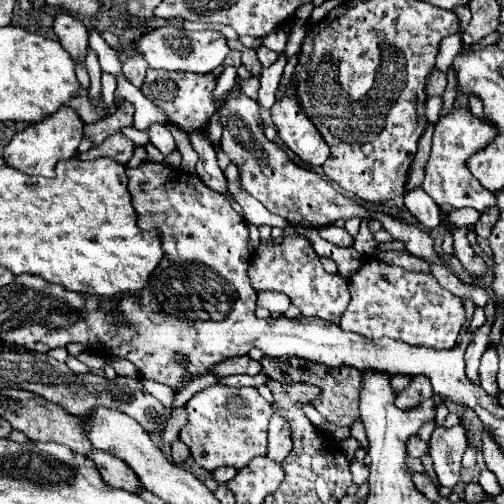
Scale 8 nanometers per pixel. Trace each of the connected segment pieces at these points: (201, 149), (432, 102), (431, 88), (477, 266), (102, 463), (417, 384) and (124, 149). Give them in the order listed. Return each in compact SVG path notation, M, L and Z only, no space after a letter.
M202 135L202 137L192 137L190 143L192 143L194 151L200 155L200 161L198 161L198 165L196 165L196 167L198 167L198 177L200 177L210 189L214 189L214 191L218 191L218 193L228 193L232 209L244 216L242 208L238 205L238 201L236 201L236 199L230 195L230 191L228 191L228 183L226 183L224 173L222 173L220 167L218 167L218 159L216 159L216 151L214 151L212 143L206 139L206 135Z
M427 96L426 98L426 118L430 123L438 121L438 115L442 108L442 98L440 96Z
M432 69L428 75L428 85L426 85L426 93L428 95L442 95L446 87L446 73Z
M456 229L454 231L454 255L460 259L460 263L474 273L474 277L482 277L484 273L484 261L474 253L474 249L468 243L468 229Z
M96 449L88 453L88 459L94 461L94 465L98 467L106 485L116 487L116 489L124 489L124 491L132 491L132 493L140 491L142 485L140 485L138 477L122 459L112 457L104 451L96 451Z
M414 377L408 389L400 393L400 401L396 401L396 405L402 411L412 411L412 409L418 409L426 399L432 396L433 389L430 380L427 377Z
M110 135L100 145L94 145L92 149L78 153L78 159L98 159L98 157L112 157L120 163L128 163L134 153L134 141L126 139L124 135Z

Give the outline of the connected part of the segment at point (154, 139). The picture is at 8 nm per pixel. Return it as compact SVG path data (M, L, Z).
M154 123L154 125L150 125L150 127L146 129L146 133L150 135L150 143L152 143L156 149L160 149L164 155L170 155L170 153L174 151L176 141L174 141L170 129L166 127L166 123Z

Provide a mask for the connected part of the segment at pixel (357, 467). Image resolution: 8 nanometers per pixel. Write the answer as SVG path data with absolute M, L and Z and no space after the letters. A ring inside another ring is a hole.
M352 461L350 471L352 471L352 483L354 485L362 485L368 479L368 467L362 461Z

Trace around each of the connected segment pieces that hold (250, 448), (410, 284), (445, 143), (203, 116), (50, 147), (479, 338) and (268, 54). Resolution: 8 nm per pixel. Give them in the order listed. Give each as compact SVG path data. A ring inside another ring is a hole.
M212 385L196 393L188 403L188 423L180 431L180 439L190 447L192 459L206 471L218 467L242 469L254 457L266 455L266 431L274 413L272 405L258 393L256 387L224 387Z
M366 257L362 267L350 277L348 289L352 301L340 325L368 339L394 337L411 345L451 349L466 321L462 299L442 289L430 273L410 273L402 267L380 263L374 257Z
M454 107L444 119L436 123L434 139L432 139L432 153L426 163L426 177L422 183L422 189L440 205L440 207L472 207L478 211L486 211L490 207L496 207L496 193L484 189L478 181L474 181L474 175L468 169L468 159L486 149L496 137L498 127L492 125L488 119L476 117L470 113L468 107Z
M148 69L146 79L142 83L142 93L154 101L156 107L166 111L166 119L170 125L184 131L188 137L194 133L206 133L210 117L214 115L214 89L218 77L214 73L198 75L198 73L184 73L184 71L160 71Z
M60 107L56 113L44 117L42 121L28 125L24 131L16 133L4 149L4 159L14 169L20 169L26 175L54 177L54 167L60 159L70 159L76 155L76 149L84 135L84 123L72 107Z
M494 319L486 321L482 327L478 327L476 331L472 331L472 341L466 349L466 377L474 383L480 385L480 377L478 377L478 367L480 367L480 357L482 353L488 349L490 345L490 331L492 331Z
M260 47L260 49L258 49L258 59L262 61L264 67L270 67L272 63L276 63L278 57L280 57L280 53L276 53L276 51L268 49L268 47Z

